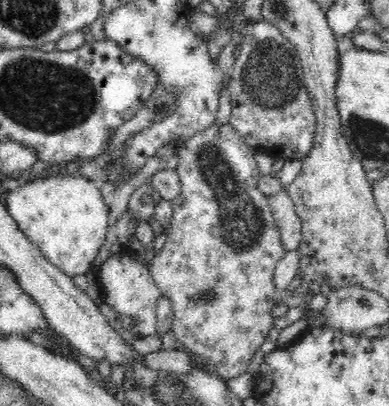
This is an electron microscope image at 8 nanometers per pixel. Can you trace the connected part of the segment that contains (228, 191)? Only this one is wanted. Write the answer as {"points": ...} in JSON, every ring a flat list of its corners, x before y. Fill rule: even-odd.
{"points":[[216,123,212,124,210,128,205,128,202,133,197,133,195,136,192,136,191,140,184,142,179,150,179,163,176,168,180,179,181,191,174,198,174,202,171,201,173,208,173,219,169,226,171,229,169,229,169,234,161,249,162,251,155,252,152,263,148,265,155,284,161,290,161,293,164,293,172,301,173,316,171,330,174,332,175,339,188,347,191,354,199,356,205,364,214,367,216,374,225,381,247,372,252,356,260,351,260,346,266,342,268,332,273,328,273,308,279,302,279,292,276,290,276,285,274,285,274,271,276,263,287,253,281,243,280,231,273,216,272,207,270,207,270,203,267,201,267,196,258,189,258,178,261,176,261,171,258,168,256,159,254,159,255,155,256,151,244,144,244,141,240,139,240,136,236,134,236,131,234,131,234,128,229,123,225,124,223,129],[207,290,212,290,213,299,211,301,194,303,193,297]]}

